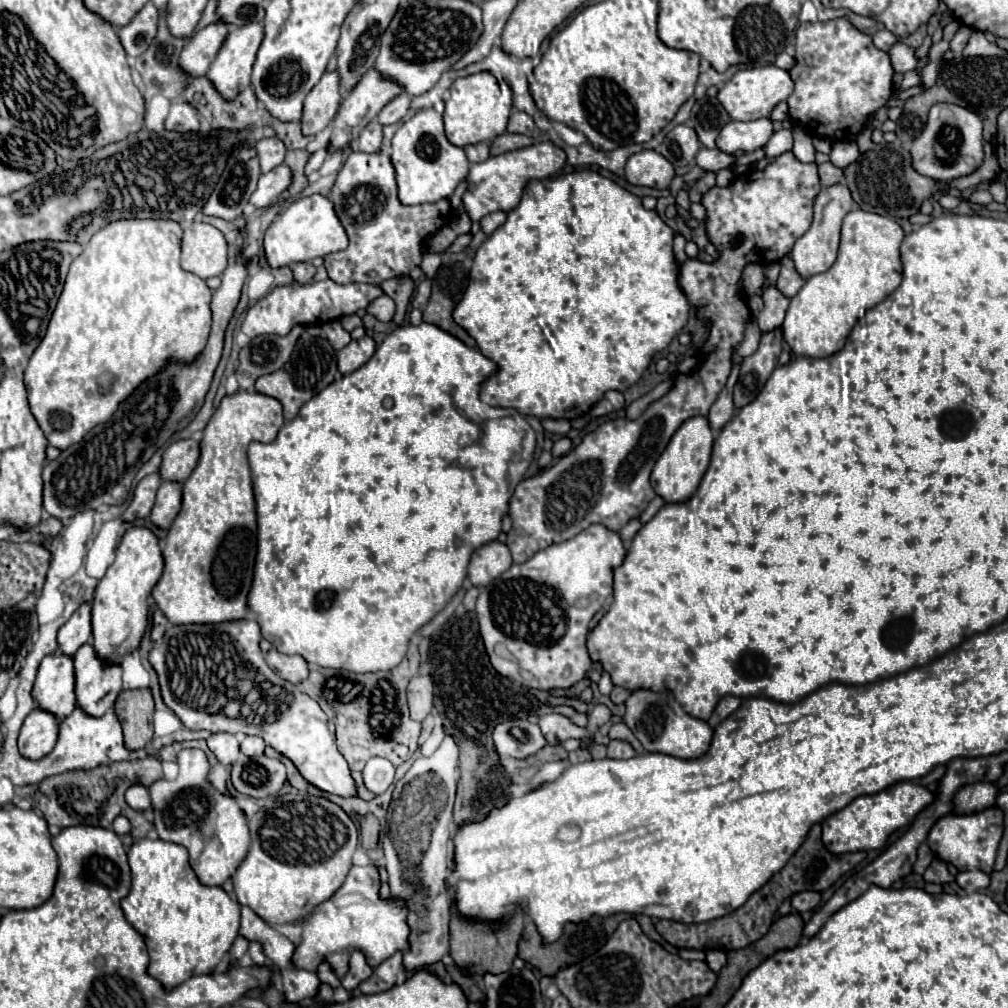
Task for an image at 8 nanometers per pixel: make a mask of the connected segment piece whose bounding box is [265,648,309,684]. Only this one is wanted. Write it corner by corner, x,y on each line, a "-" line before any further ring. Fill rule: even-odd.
271,648
271,650
267,652
265,660
267,660
267,664
269,664
281,678
285,678
285,680
289,680
289,682
293,682
293,684
303,682
303,680
307,678
307,674
309,674
307,662
305,662
301,656
297,656
297,654
287,656
287,654
281,654
281,652
277,652
275,648

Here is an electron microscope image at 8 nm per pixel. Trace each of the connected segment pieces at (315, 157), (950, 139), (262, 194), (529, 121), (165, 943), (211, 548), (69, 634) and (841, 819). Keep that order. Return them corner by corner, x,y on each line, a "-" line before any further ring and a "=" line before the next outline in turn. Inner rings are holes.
325,146
325,148
321,148
321,150
317,150
315,154
311,154
311,158
309,158
309,162
307,162
307,166
305,166
305,174
311,174
313,170
317,170
317,168
321,168
321,164
323,164
323,160
325,160
325,156
327,156
327,152
329,152
329,146
=
937,104
929,112
927,126
923,134
913,142
911,156
913,168
939,182
949,182
961,176
971,174
977,166
983,164
983,136
981,136
981,120
977,114
955,106
955,104
=
281,164
277,168
273,168
267,174
261,174
259,178
259,186
251,196
251,204
255,208
267,208
281,192
285,192
291,186
293,180
293,172
287,164
=
515,110
509,118
509,126
507,126
507,132
513,132
513,134
531,134
535,128
533,124
533,118
525,112
519,112
=
149,838
137,840
129,848
129,866
133,884
129,894
121,900
121,908
127,922
145,938
149,950
149,976
157,978
163,990
169,992
191,976
213,974
239,934
239,904
231,900
223,888
199,884
189,866
189,854
179,844
=
239,390
231,396
223,396
219,408
207,422
199,444
199,462
191,476
183,482
181,512
173,520
165,548
163,576
153,588
153,598
171,624
217,624
227,620
245,618
247,594
253,578
253,562
257,548
257,522
255,522
255,500
251,488
251,474
245,470
245,450
249,442
273,442
279,428
283,426
283,406
271,396
261,392
=
81,604
79,610
69,618
69,622
65,622
59,628
57,642
59,642
59,652
69,654
71,658
85,642
91,642
91,606
89,604
=
897,782
877,794
865,794
855,798
851,804
847,804
843,810
831,814
827,820
823,820
823,846
831,854
845,854
845,852
857,852
857,850
873,850
881,848
889,834
895,832
901,826
907,826
913,822
913,818
933,800
933,794
913,782

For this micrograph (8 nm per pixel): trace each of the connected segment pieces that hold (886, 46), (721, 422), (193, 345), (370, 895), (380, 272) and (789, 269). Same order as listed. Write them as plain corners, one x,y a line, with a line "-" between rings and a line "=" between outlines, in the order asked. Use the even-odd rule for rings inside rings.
879,30
875,36
873,36
873,44
879,48
879,50
891,50
893,44
897,44
897,36
889,30
=
733,366
733,372
731,372
731,376
729,376
729,380
727,380
727,386
725,386
725,390
719,394
719,398
717,398
717,402
711,406
711,410
709,410
709,424
711,424
711,428
715,430
715,432
719,432
729,420
731,420
731,416
735,414
735,406
733,406
733,386
735,386
735,382
737,382
737,376
739,376
739,366
=
119,220
101,228
91,242
83,246
83,254
73,260
47,334
31,354
25,370
31,414
51,446
65,450
71,444
81,442
91,428
107,422
117,412
117,406
125,402
145,378
165,370
169,358
177,358
177,362
193,362
205,348
211,328
211,290
205,280
179,266
179,252
181,228
177,222
-
105,374
111,376
107,388
99,382
=
353,866
347,874
343,886
321,906
315,908
313,918
303,924
301,944
295,950
293,962
299,968
315,972
321,960
327,960
335,974
343,978
347,972
347,962
353,950
361,950
369,962
369,966
379,966
385,958
389,958
397,950
407,950
407,922
403,902
397,900
379,900
377,896
379,880
373,866
357,868
=
383,150
375,154
351,152
329,192
329,200
349,236
349,246
343,252
323,258
329,278
337,284
381,284
383,280
409,274
421,264
425,238
445,226
451,216
451,204
447,198
419,206
401,204
397,198
395,170
391,158
383,154
=
787,256
781,260
781,274
777,278
777,288
787,296
793,298
793,294
797,294
797,290
801,290
801,286
805,284
805,280
801,278
801,274
795,270
793,260

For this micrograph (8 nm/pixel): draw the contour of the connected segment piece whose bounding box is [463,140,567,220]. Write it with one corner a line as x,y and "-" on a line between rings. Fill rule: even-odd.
547,140
547,142
531,144
527,148
505,152
501,156
491,156
479,164
471,164
467,174
469,190
463,196
467,214
471,216
471,220
481,220
483,216
497,210
503,210
503,212
513,210
513,206
521,202
521,194
531,180
545,180
545,178
557,176
563,170
565,162
567,162
567,154
551,140

